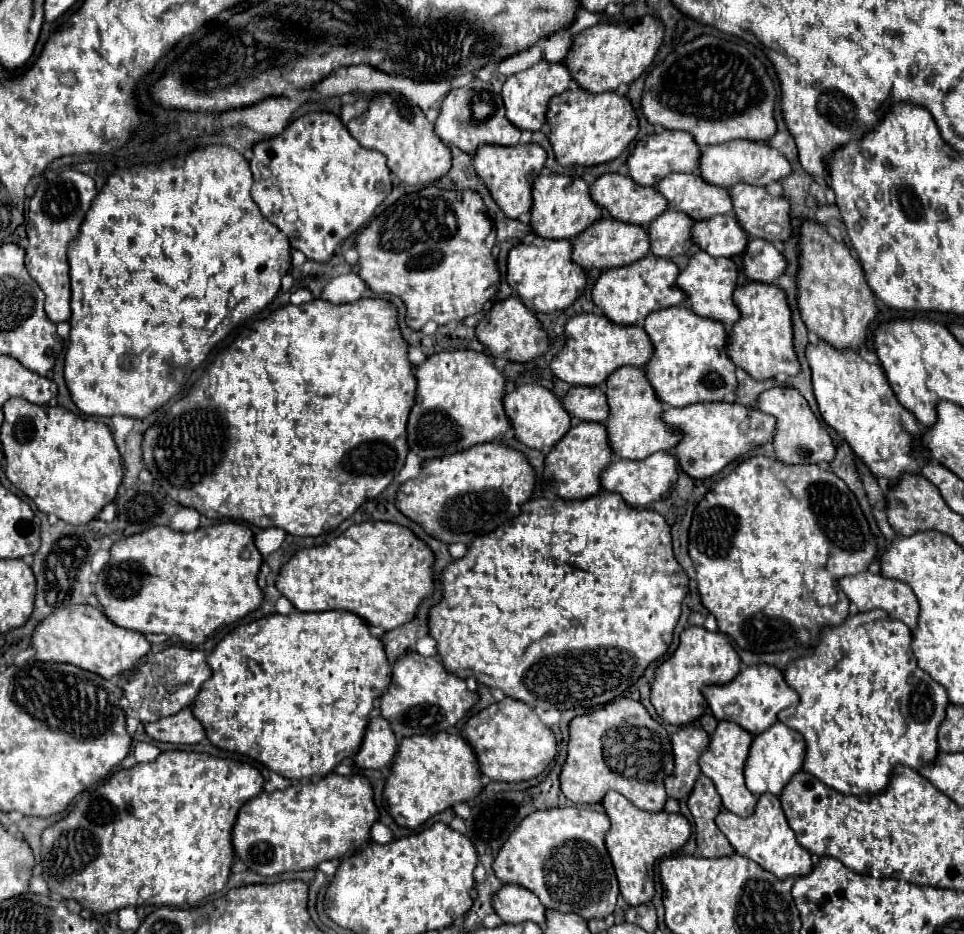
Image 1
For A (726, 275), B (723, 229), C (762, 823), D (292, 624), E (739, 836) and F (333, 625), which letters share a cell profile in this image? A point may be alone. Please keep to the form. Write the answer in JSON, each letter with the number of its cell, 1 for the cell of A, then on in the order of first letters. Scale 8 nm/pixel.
{"A":1,"B":2,"C":3,"D":4,"E":3,"F":4}

